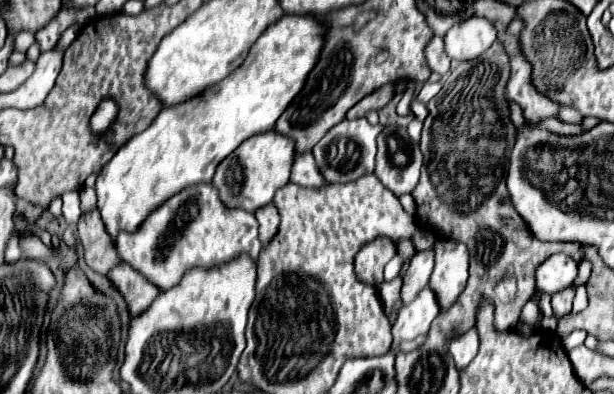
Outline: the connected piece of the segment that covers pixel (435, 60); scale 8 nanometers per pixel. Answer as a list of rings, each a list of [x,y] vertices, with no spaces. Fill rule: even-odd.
[[[432,35],[425,48],[425,57],[432,72],[444,75],[449,71],[451,59],[445,52],[442,37]]]

